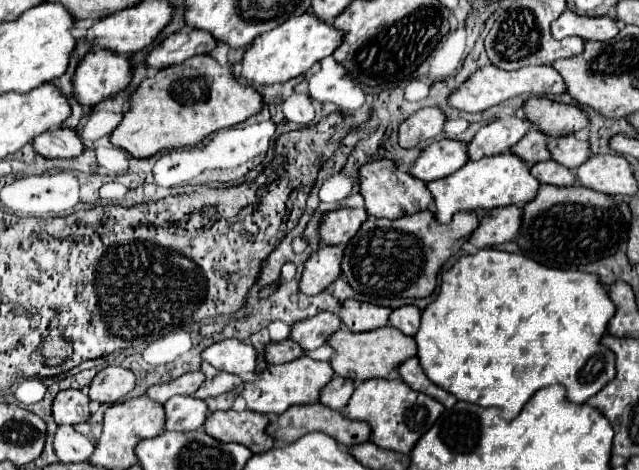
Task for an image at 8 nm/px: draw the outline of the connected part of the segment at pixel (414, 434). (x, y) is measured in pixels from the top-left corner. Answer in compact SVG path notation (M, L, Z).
M372 378L364 380L356 386L344 416L352 420L364 420L372 428L372 442L380 448L394 450L400 454L410 454L414 444L432 428L432 424L438 420L438 416L444 412L444 406L422 394L414 392L408 384L402 384L402 380L384 380L384 378Z

